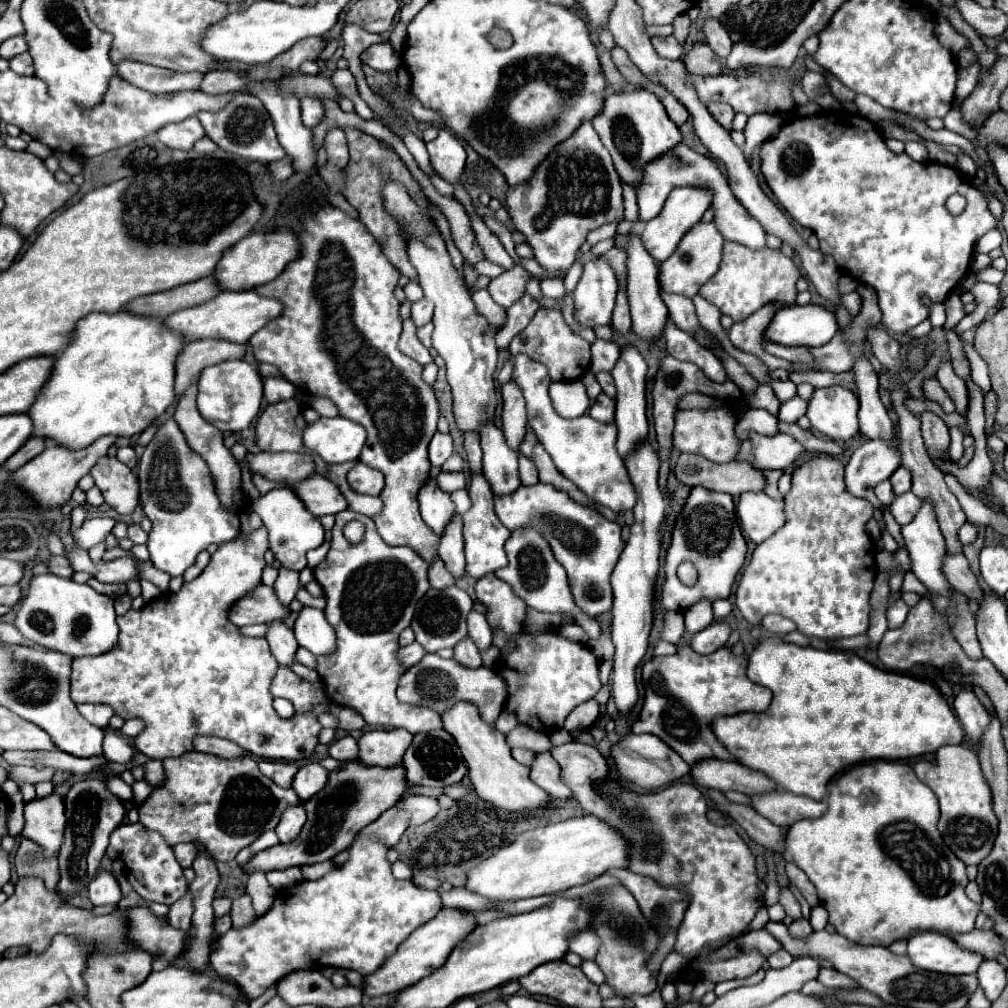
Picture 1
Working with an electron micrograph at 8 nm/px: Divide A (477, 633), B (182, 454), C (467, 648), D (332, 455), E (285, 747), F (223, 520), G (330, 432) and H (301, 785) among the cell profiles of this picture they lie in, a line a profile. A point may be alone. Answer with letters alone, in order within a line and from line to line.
A
B F
C
D G
E
H

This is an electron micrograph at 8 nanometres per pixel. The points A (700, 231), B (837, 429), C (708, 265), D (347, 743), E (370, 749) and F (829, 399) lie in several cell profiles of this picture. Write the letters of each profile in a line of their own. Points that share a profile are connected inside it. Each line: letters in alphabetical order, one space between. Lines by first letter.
A C
B F
D
E

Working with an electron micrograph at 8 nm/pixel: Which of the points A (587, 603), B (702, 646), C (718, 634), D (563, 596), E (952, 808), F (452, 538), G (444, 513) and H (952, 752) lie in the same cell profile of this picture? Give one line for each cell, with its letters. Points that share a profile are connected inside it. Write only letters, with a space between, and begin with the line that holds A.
A
B C
D
E H
F
G

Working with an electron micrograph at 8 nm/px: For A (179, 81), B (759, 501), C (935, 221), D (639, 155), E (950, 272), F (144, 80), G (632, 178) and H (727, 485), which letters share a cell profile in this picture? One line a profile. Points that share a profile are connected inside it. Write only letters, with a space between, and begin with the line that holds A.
A F
B
C E
D G
H

